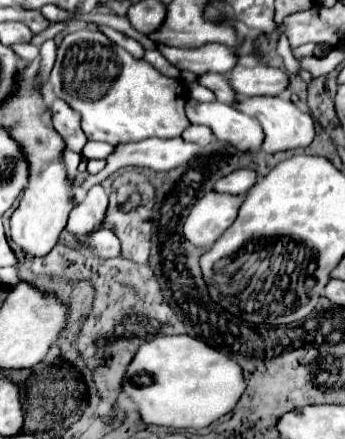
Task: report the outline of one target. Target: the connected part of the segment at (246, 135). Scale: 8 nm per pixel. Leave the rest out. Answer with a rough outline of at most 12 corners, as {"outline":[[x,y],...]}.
{"outline":[[189,100],[191,124],[239,152],[257,152],[263,128],[235,106]]}

